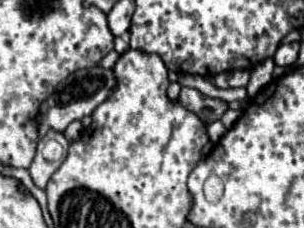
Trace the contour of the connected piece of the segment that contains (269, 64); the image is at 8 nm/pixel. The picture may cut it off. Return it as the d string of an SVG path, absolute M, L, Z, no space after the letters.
M268 58L268 60L264 60L262 64L256 66L256 70L252 72L252 78L250 78L248 86L246 86L250 98L254 98L254 96L256 96L256 94L258 94L258 92L272 80L272 70L274 70L274 62L272 62L272 58Z

